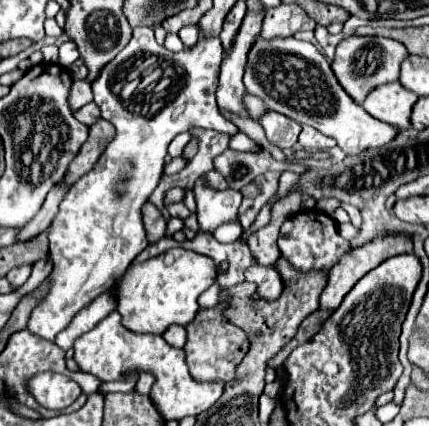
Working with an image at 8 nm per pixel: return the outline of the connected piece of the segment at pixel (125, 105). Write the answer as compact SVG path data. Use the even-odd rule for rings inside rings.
M135 27L133 41L129 41L129 45L117 55L117 59L107 63L101 75L93 81L91 87L95 93L95 103L101 109L101 117L113 123L117 133L113 141L107 145L107 149L101 153L95 167L71 185L71 191L67 191L63 203L59 205L59 215L55 217L55 223L51 223L49 227L49 255L53 259L53 271L49 275L51 289L47 297L31 313L27 329L33 334L53 341L55 335L63 331L83 307L87 307L95 297L99 297L101 291L111 289L113 283L123 275L123 271L127 271L131 261L147 247L141 207L161 179L165 165L163 159L175 135L185 133L193 127L215 129L219 133L227 133L227 137L233 137L237 133L237 127L217 113L215 87L221 59L221 39L203 35L201 29L199 39L191 49L173 53L155 41L151 27Z

